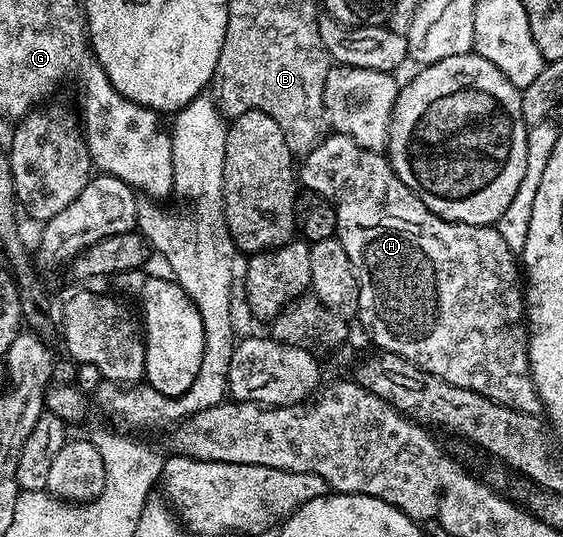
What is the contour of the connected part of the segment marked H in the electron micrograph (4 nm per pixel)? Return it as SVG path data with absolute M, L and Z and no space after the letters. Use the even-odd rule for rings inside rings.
M336 134L326 135L319 146L304 153L299 164L299 180L310 192L317 192L333 203L337 215L336 239L341 241L343 250L347 250L347 258L351 258L353 271L357 273L357 310L356 319L361 319L365 332L377 343L382 352L393 352L402 356L407 362L419 366L427 374L435 374L435 378L443 378L443 382L451 382L451 386L463 386L463 390L475 390L475 394L483 394L495 402L532 416L542 411L541 399L533 385L529 369L529 338L525 318L525 298L523 280L519 275L518 257L509 249L507 242L499 238L496 227L488 224L456 224L435 215L414 194L408 186L395 174L392 164L382 153L361 148L351 138Z

